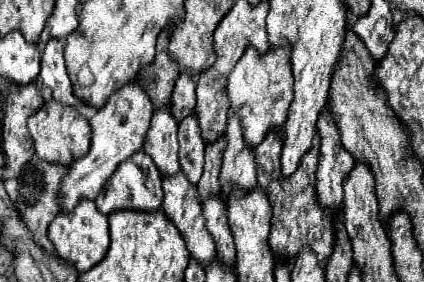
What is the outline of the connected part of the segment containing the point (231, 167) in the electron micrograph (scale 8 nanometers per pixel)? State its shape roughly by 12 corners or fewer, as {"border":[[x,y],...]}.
{"border":[[228,115],[224,197],[232,183],[244,191],[256,187],[256,157],[244,145],[240,117]]}

